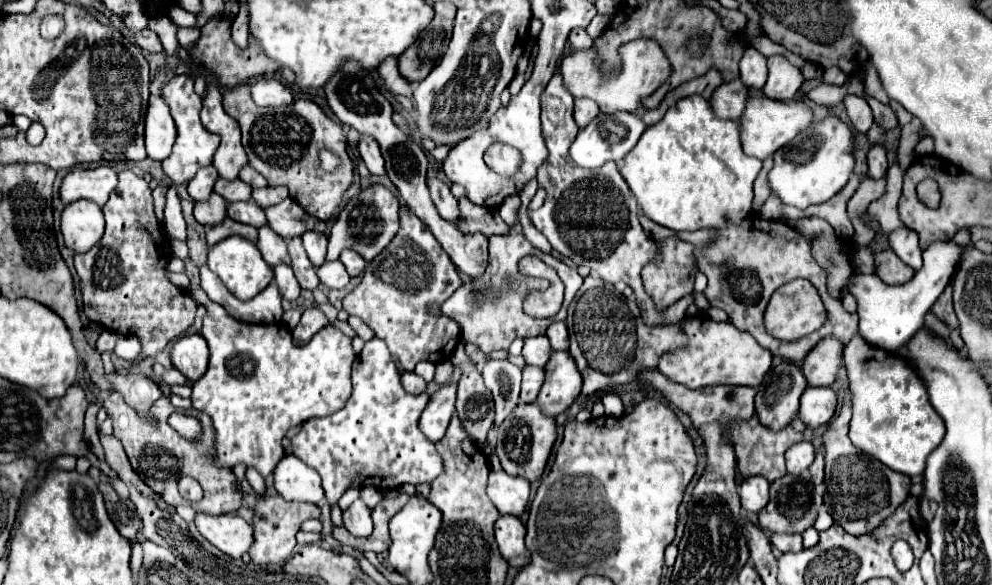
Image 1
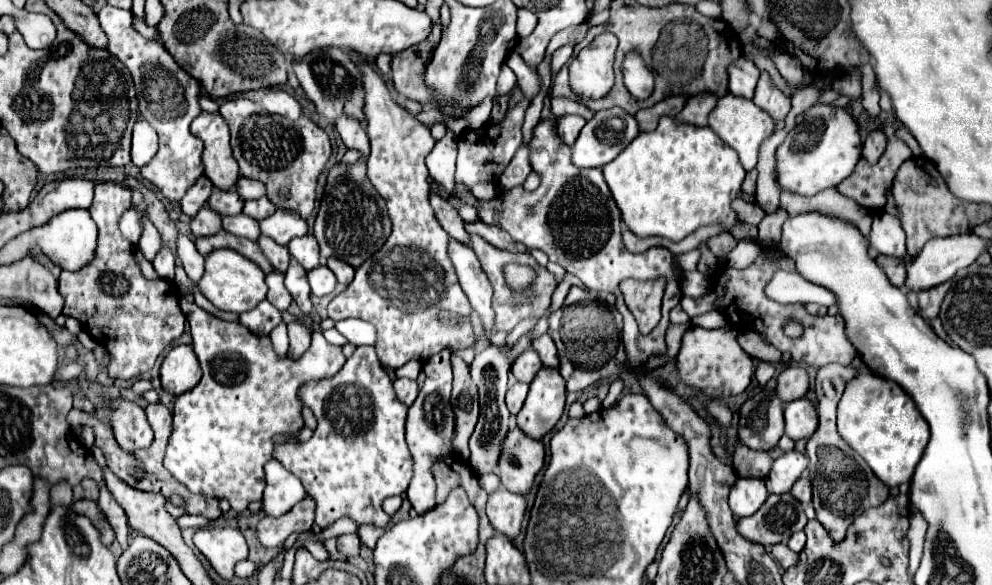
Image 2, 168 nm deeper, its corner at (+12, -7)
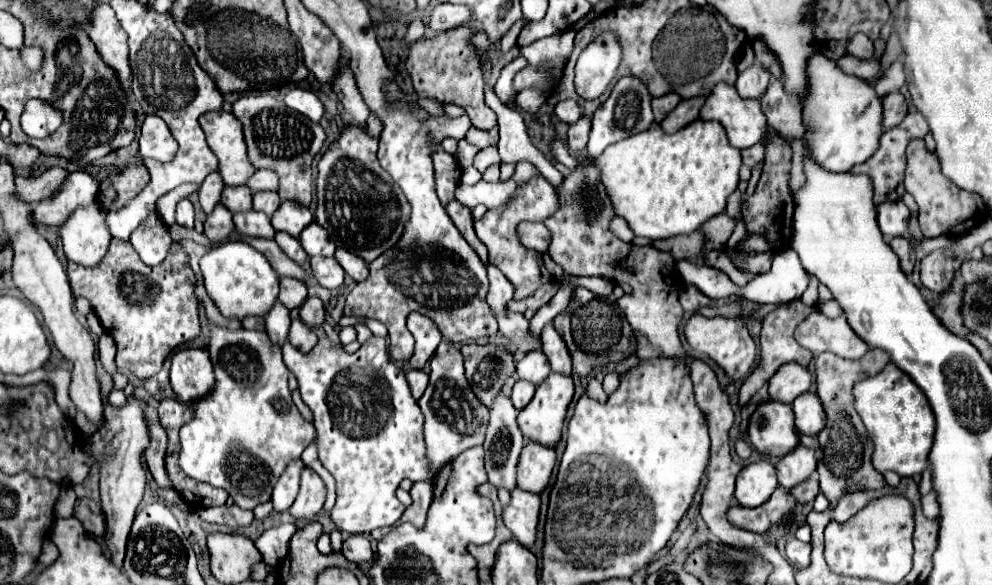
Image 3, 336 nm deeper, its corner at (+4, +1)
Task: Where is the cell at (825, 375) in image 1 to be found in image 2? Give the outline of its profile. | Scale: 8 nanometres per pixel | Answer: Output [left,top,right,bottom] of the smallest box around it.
[777,366,809,404]

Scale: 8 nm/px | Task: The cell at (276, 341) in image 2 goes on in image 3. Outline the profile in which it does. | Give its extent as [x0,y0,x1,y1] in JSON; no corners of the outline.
[283,336,427,534]

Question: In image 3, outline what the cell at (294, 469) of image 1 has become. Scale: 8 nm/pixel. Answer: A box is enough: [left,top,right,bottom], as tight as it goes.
[271,460,305,512]

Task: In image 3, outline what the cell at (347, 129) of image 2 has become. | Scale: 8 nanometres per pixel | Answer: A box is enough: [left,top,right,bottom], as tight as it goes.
[331,64,369,128]

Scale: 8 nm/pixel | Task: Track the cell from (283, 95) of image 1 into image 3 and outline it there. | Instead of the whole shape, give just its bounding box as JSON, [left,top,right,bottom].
[283,88,323,122]

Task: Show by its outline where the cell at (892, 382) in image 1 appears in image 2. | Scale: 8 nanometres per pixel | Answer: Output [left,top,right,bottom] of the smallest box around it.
[837,358,929,488]

